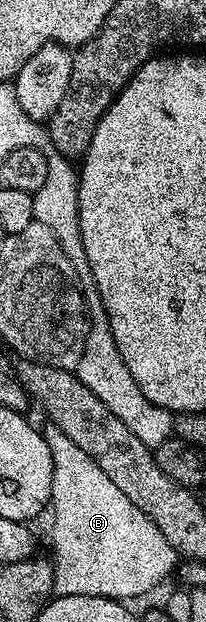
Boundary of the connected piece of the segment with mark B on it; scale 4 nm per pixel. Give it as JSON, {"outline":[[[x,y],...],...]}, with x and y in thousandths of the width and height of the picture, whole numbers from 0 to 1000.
{"outline":[[[282,691],[257,698],[238,712],[262,746],[262,957],[519,958],[641,968],[743,950],[845,916],[859,899],[859,887],[762,849],[757,834],[563,783],[432,723],[393,723],[335,698]]]}

